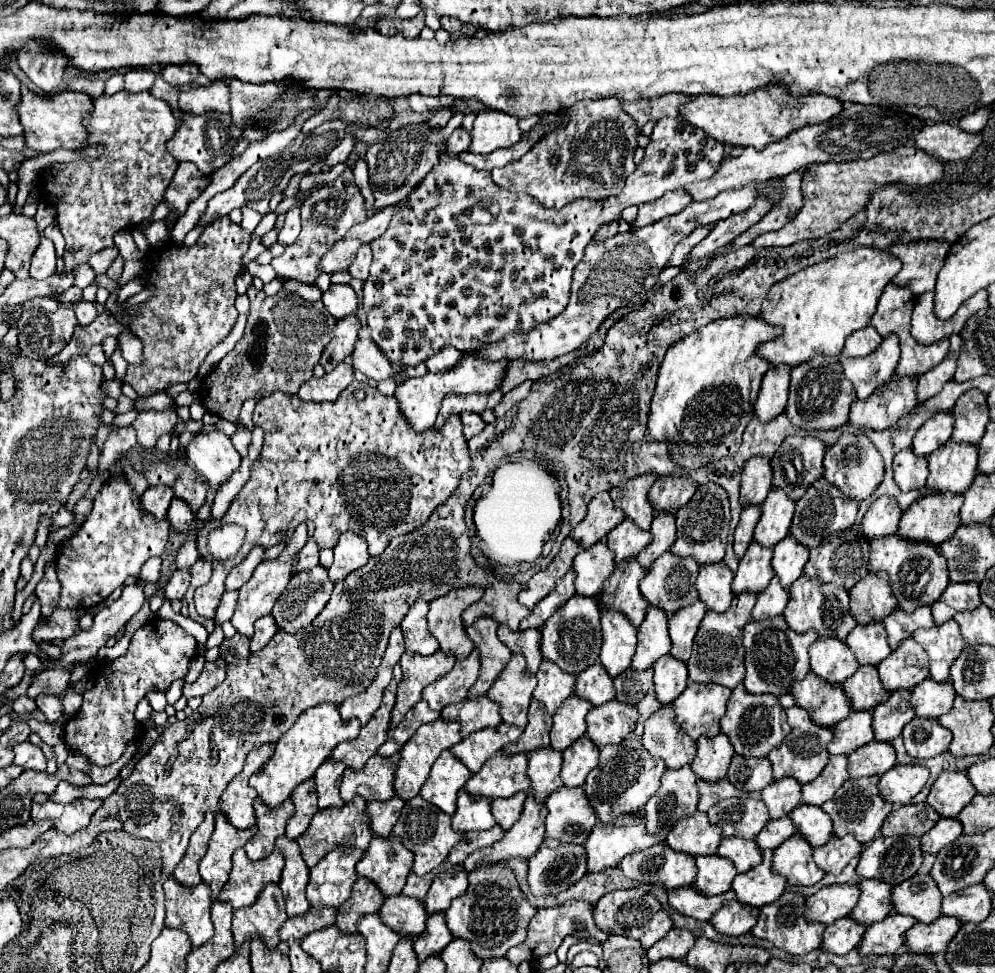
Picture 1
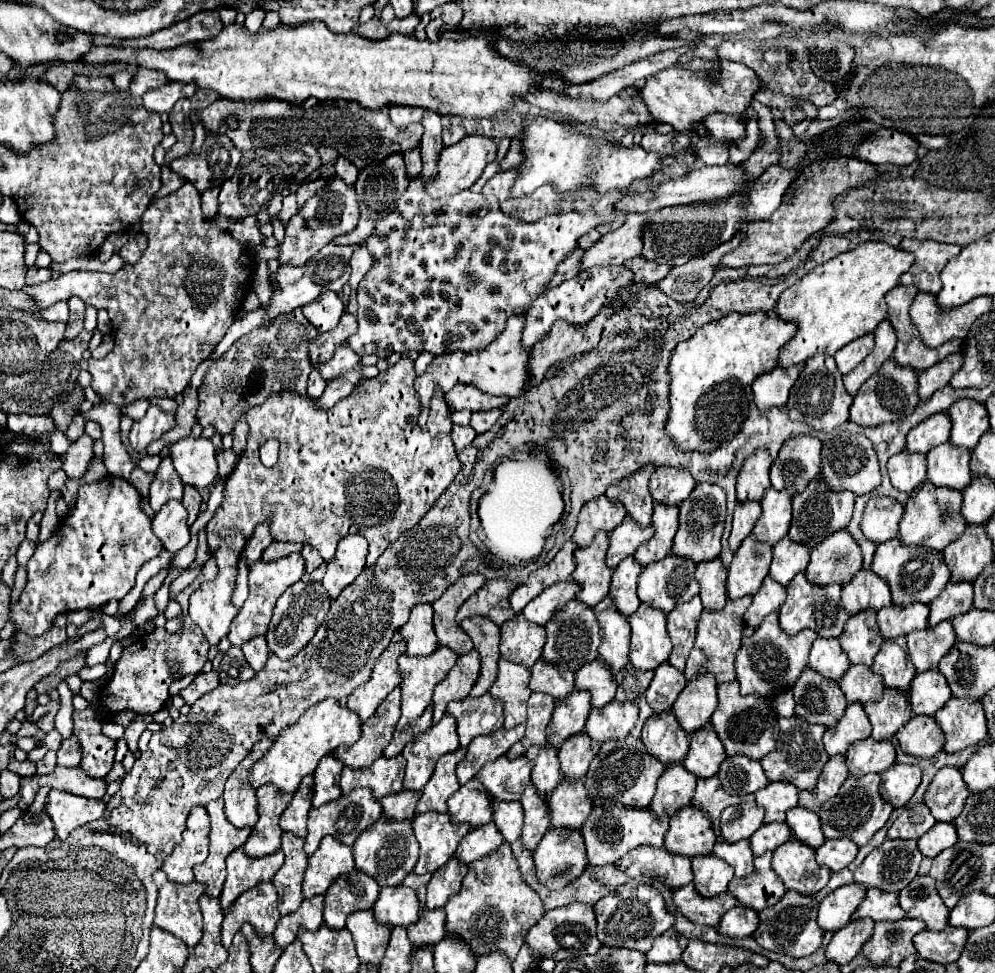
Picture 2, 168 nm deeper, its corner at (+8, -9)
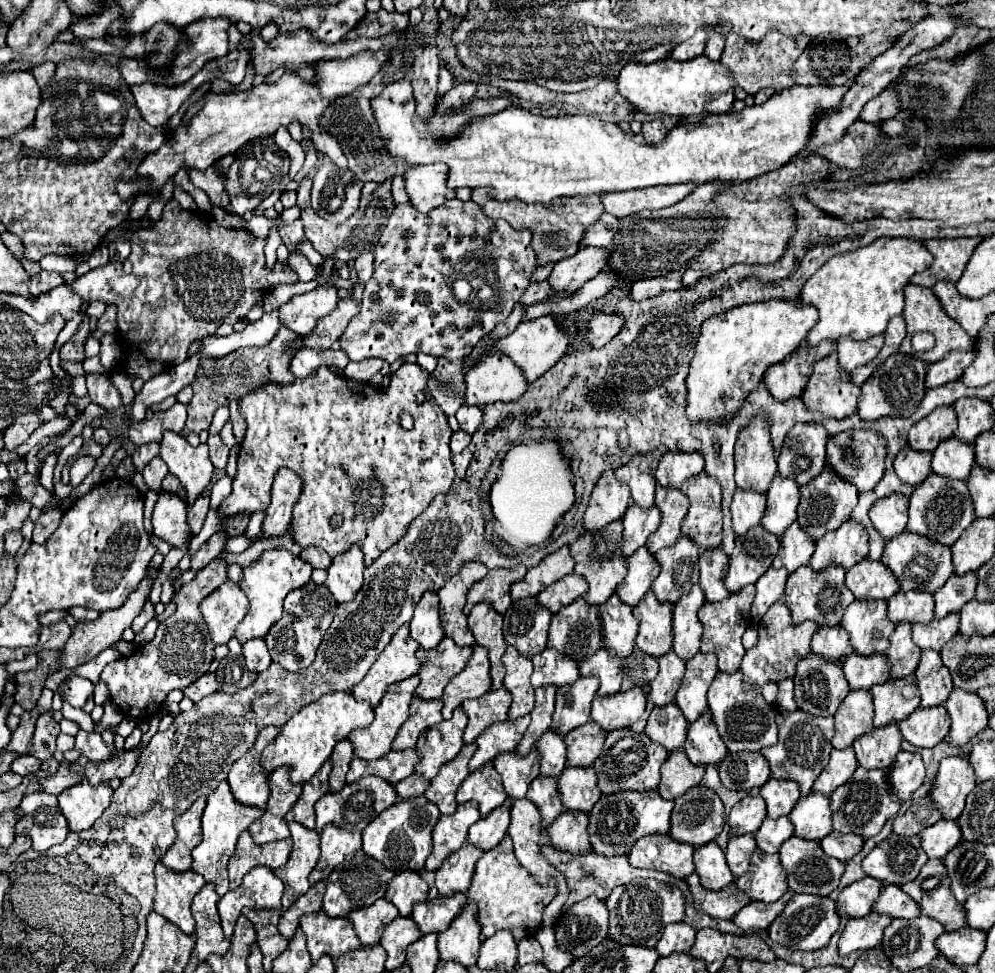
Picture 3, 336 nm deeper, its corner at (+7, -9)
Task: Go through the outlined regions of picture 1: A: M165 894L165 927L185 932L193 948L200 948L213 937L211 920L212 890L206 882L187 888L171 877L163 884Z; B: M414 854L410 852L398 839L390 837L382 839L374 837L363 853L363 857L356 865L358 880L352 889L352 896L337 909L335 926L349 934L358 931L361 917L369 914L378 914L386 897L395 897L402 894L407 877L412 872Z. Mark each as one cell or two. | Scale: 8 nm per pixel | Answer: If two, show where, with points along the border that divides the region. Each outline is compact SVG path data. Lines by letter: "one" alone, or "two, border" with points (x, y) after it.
A: one
B: two, border (358, 877), (366, 878), (386, 896)

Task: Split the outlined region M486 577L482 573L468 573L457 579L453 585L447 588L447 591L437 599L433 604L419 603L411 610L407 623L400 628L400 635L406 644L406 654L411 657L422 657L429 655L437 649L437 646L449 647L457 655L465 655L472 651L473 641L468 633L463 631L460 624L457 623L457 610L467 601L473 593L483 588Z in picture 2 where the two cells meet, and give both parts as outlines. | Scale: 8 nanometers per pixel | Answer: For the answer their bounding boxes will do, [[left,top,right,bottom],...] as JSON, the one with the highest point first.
[[434,573,486,655],[400,603,437,657]]

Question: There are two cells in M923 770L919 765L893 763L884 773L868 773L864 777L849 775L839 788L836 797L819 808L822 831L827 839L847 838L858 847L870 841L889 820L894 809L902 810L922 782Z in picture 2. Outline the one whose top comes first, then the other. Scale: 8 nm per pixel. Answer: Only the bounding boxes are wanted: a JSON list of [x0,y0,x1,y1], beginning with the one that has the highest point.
[[879,763,923,810],[819,773,894,847]]

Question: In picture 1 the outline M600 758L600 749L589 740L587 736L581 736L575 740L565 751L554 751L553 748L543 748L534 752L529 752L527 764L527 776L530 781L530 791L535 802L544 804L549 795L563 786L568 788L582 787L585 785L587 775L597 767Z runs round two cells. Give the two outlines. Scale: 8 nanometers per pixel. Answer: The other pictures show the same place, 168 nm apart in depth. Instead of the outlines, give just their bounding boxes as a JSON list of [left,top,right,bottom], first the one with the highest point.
[[560,736,600,788],[527,748,564,804]]

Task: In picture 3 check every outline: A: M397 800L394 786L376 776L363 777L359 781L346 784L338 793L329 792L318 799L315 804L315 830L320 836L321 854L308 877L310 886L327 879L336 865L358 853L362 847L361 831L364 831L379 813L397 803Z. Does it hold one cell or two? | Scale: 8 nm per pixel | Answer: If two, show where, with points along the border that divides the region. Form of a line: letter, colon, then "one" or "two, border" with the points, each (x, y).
A: two, border (360, 832), (349, 831), (333, 824), (326, 824), (319, 834)

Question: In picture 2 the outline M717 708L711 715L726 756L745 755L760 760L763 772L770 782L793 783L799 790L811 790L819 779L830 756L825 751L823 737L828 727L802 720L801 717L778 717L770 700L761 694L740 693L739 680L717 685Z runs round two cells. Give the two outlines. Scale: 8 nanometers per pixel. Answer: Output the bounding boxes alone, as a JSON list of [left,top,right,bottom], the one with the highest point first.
[[710,680,778,760],[760,717,830,790]]

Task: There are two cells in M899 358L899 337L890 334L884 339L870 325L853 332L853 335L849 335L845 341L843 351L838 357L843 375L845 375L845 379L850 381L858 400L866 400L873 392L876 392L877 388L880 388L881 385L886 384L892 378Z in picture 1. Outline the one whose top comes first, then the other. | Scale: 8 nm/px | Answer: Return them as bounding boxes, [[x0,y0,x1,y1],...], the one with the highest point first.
[[842,325,884,358],[838,334,900,400]]

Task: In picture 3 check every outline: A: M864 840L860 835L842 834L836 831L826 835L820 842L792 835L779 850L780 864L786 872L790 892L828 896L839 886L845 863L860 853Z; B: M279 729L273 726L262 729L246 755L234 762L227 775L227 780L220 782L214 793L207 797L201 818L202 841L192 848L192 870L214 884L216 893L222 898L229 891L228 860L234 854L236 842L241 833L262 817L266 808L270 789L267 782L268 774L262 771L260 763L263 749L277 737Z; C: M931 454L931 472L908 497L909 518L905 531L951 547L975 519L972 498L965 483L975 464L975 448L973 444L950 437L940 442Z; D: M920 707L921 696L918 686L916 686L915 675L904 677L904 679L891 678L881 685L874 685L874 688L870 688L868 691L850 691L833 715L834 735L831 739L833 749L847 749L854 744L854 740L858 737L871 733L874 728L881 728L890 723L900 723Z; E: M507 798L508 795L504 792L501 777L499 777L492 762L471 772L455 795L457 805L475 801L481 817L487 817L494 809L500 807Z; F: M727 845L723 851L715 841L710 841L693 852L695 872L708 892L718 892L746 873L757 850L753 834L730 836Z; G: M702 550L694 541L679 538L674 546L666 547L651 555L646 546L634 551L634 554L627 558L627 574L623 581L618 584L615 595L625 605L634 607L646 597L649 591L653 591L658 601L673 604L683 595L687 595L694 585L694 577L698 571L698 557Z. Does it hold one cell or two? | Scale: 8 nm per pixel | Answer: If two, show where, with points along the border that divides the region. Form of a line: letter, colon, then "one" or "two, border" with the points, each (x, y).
A: two, border (819, 842), (821, 850), (826, 855), (837, 858), (844, 864)
B: two, border (227, 779), (231, 795), (238, 802), (263, 810)
C: two, border (931, 472), (933, 471), (947, 478), (957, 478), (964, 481)
D: two, border (870, 690), (869, 693), (874, 707), (872, 724), (875, 727)
E: one
F: two, border (725, 851), (725, 861), (730, 872), (735, 877)
G: two, border (654, 555), (659, 565), (659, 573), (651, 584), (651, 590)

